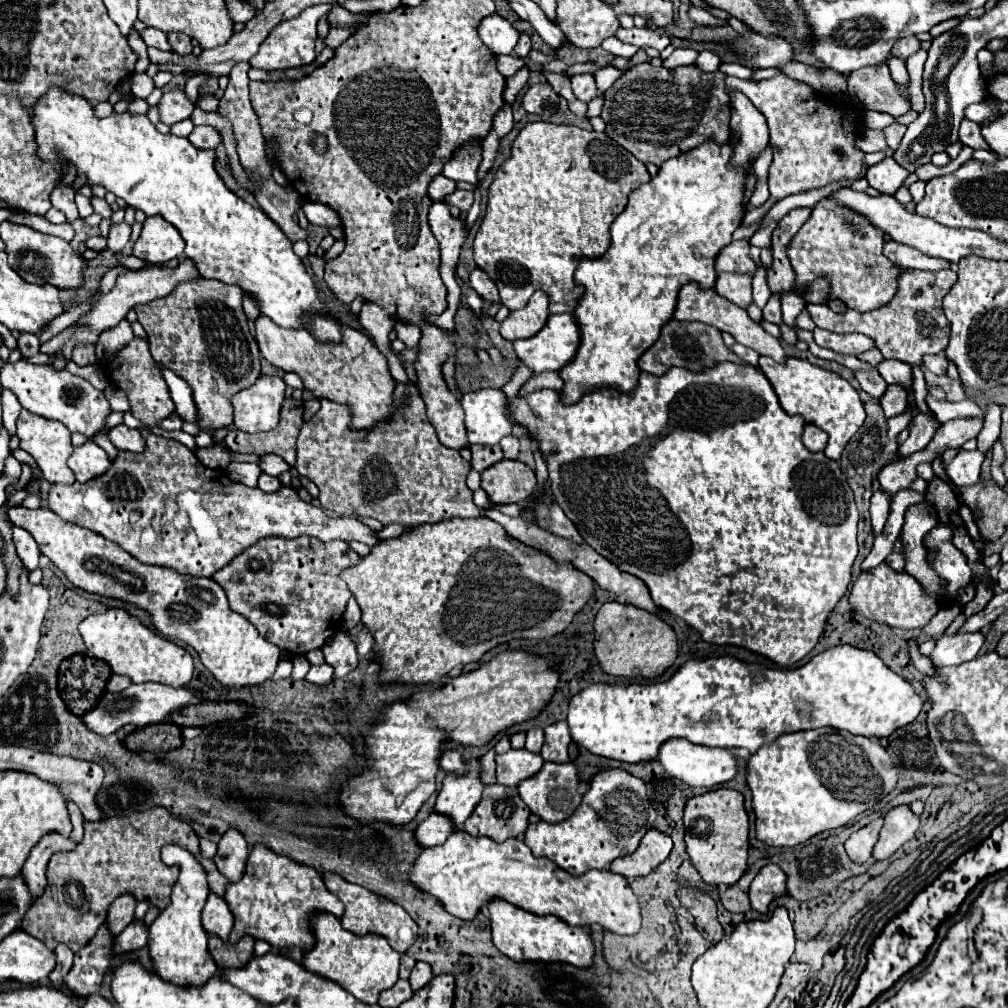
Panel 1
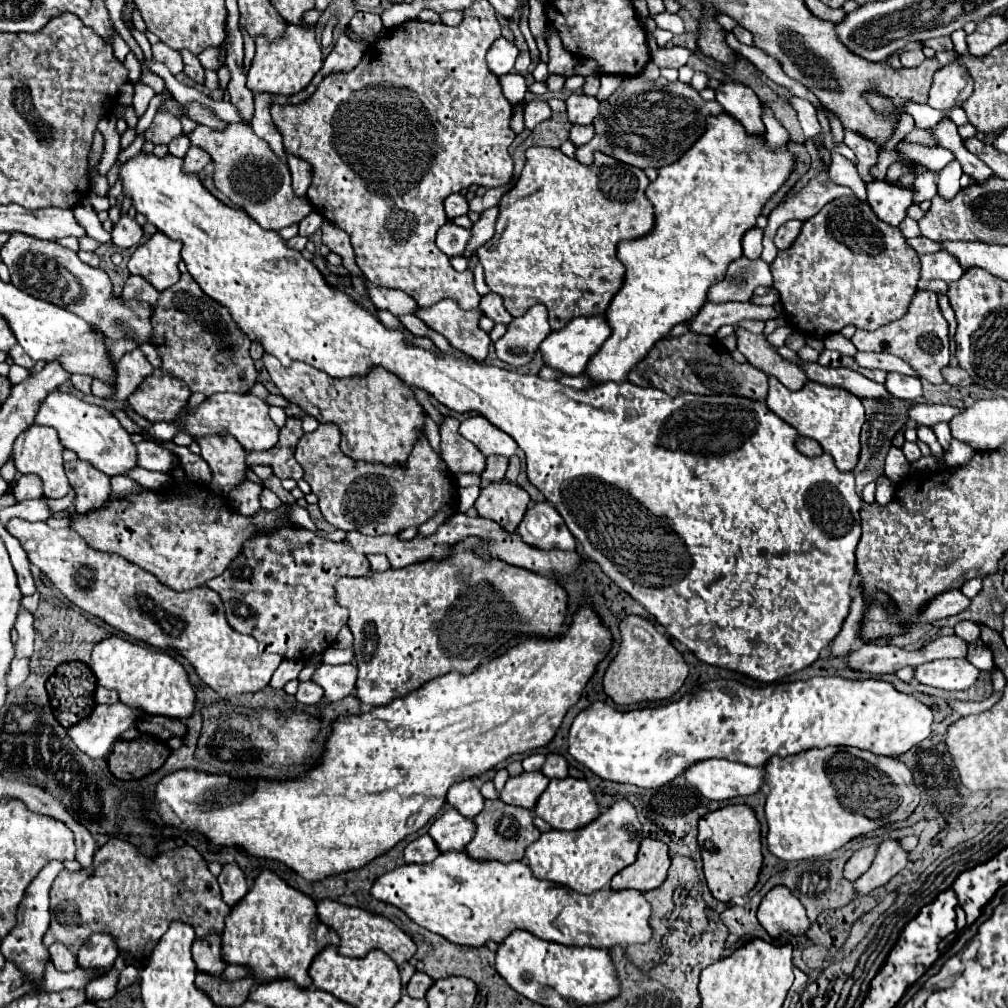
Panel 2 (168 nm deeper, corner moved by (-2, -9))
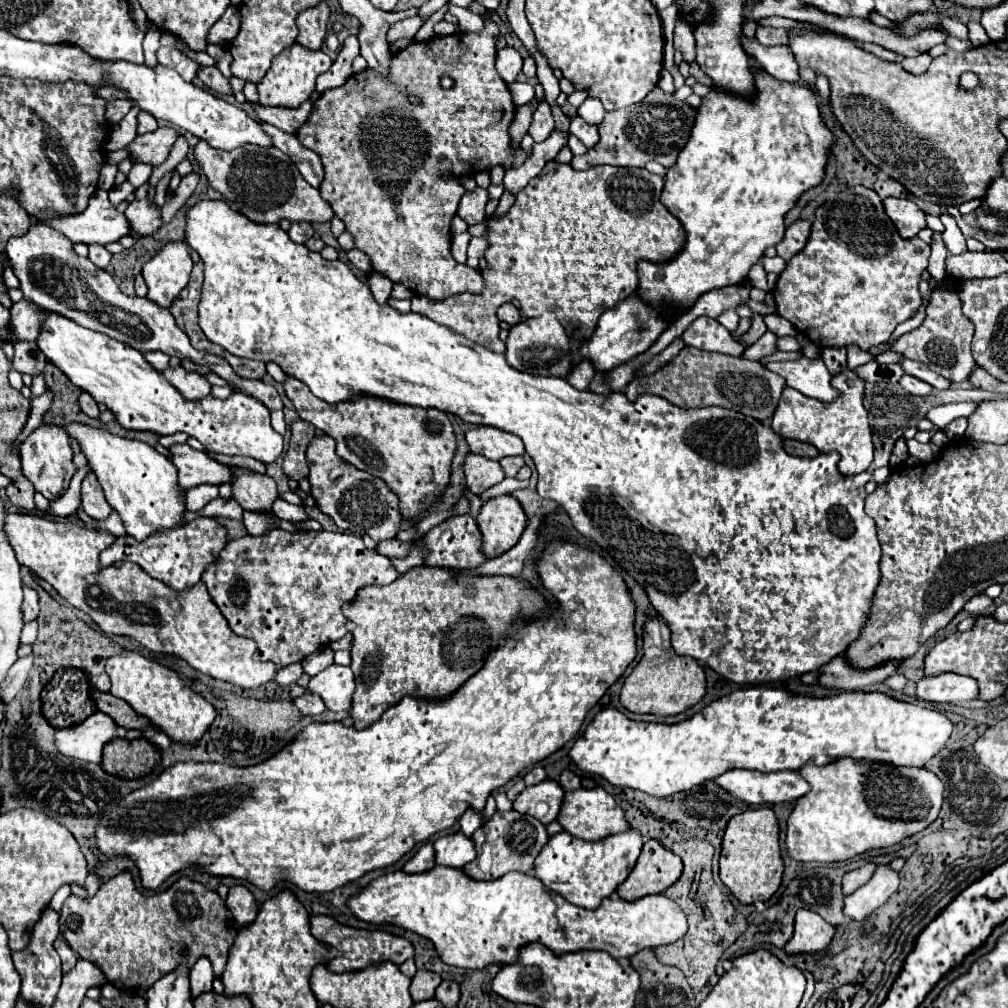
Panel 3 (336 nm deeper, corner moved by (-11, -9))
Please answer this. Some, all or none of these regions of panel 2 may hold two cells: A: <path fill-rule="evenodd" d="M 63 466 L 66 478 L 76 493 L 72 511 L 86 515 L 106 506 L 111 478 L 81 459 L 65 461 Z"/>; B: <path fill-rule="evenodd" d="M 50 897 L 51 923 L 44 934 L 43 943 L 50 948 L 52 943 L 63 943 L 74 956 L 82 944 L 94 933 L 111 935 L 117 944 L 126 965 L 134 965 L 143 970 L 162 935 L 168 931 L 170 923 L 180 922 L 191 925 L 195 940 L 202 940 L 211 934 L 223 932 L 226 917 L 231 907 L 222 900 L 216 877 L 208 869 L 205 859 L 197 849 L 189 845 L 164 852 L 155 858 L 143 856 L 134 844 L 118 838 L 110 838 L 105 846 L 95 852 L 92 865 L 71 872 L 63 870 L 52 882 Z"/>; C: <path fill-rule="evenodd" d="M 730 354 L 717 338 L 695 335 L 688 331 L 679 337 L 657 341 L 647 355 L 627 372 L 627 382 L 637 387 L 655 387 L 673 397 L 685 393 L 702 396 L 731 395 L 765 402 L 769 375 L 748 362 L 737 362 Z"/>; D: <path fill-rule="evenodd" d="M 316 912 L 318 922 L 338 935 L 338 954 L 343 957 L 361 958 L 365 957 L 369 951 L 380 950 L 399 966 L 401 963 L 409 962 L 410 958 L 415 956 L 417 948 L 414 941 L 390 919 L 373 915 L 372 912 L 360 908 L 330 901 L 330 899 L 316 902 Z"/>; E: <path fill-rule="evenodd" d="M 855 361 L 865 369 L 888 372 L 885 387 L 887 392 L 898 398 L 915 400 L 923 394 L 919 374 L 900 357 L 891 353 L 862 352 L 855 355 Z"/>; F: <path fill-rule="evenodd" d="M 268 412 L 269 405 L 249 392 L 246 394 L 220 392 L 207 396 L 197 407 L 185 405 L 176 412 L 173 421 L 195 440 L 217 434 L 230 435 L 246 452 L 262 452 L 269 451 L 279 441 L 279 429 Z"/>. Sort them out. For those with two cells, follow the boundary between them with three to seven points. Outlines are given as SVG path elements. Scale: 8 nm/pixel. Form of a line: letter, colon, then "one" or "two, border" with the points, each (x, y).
A: one
B: one
C: one
D: one
E: two, border (888, 372), (894, 371), (918, 376)
F: one

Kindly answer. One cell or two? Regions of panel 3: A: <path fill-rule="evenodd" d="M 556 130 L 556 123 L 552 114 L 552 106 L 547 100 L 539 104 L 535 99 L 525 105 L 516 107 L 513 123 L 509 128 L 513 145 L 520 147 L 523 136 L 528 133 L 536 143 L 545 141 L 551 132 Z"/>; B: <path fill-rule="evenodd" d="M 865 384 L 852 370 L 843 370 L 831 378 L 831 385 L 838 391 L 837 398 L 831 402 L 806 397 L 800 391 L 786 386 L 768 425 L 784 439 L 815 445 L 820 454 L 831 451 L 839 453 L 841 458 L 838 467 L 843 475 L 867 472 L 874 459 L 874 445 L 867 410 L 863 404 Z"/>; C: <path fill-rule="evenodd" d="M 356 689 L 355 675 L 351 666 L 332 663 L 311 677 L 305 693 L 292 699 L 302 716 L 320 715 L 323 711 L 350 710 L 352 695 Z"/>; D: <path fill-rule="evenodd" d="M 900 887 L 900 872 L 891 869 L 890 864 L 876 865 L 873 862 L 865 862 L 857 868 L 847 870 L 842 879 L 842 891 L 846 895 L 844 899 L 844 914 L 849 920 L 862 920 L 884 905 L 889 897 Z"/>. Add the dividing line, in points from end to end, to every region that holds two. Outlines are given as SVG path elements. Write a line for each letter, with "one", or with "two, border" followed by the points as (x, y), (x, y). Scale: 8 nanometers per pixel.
A: two, border (538, 104), (532, 113), (527, 129), (528, 132)
B: one
C: two, border (306, 690), (315, 693), (322, 700), (326, 709)
D: two, border (877, 866), (871, 876), (861, 886), (846, 896)

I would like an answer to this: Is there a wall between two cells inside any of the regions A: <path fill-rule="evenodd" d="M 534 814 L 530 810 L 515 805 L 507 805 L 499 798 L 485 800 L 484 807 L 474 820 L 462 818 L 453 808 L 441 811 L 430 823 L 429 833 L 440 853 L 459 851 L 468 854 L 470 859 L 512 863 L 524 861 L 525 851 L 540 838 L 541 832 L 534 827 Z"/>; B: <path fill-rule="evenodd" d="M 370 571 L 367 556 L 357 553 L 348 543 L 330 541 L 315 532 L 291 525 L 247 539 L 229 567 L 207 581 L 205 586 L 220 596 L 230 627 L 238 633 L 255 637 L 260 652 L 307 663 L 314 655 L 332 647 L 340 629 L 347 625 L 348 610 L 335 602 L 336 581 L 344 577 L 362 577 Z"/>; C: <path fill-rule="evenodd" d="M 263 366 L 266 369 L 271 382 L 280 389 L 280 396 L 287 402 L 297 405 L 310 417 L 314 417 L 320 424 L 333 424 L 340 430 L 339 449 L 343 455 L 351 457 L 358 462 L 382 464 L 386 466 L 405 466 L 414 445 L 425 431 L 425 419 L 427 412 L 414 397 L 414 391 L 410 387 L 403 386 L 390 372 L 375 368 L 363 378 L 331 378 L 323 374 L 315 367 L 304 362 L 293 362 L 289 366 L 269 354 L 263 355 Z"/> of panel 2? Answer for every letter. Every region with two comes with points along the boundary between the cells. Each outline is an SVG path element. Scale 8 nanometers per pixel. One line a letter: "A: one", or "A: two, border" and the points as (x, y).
A: two, border (473, 820), (474, 833), (467, 843), (465, 851)
B: one
C: one

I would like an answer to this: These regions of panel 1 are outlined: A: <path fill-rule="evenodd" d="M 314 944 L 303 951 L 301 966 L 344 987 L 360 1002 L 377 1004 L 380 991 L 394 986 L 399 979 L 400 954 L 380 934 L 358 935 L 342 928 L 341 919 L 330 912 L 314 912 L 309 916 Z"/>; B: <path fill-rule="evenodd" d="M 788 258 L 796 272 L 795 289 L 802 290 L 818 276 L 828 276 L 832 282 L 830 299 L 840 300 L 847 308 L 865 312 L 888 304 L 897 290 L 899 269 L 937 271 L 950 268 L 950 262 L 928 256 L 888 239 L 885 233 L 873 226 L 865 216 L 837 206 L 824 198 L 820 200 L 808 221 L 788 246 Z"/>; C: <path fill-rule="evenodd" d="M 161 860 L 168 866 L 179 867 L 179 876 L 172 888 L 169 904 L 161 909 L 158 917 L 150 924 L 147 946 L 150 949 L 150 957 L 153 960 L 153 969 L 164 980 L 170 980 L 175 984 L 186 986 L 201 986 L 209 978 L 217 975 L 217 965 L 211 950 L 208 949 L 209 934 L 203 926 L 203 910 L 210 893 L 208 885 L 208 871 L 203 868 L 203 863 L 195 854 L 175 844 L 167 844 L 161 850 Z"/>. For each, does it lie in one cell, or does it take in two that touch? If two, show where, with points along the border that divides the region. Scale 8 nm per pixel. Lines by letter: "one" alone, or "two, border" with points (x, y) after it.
A: one
B: two, border (885, 241), (882, 246), (882, 252), (899, 268)
C: one

